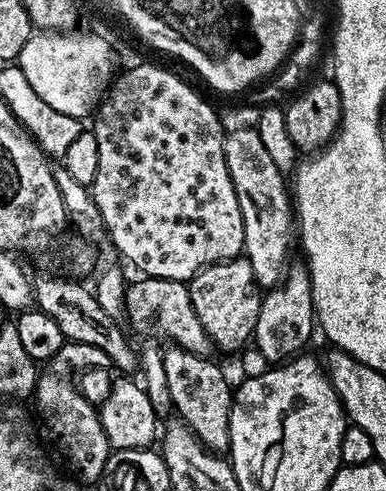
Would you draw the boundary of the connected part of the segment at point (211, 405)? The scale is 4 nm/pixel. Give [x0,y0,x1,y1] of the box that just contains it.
[162,344,233,452]

